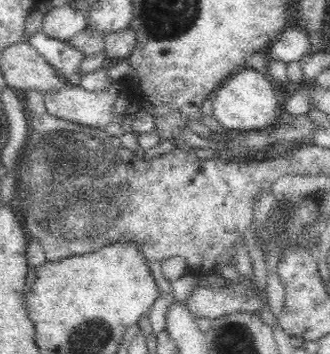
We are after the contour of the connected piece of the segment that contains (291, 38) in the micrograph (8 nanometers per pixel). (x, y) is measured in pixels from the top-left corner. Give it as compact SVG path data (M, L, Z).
M288 28L275 42L269 46L269 59L285 63L298 62L302 56L311 54L312 42L307 33Z

